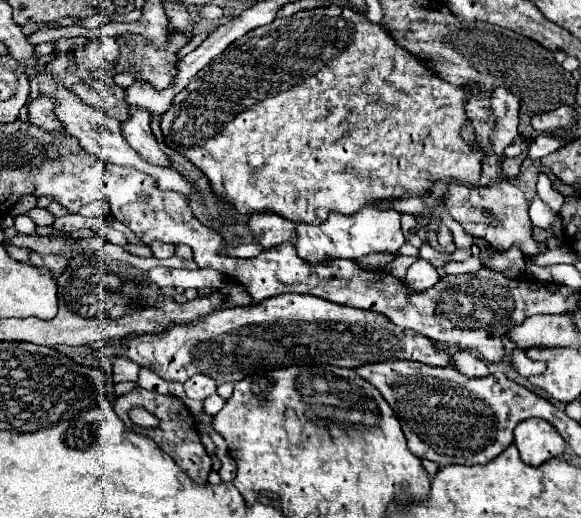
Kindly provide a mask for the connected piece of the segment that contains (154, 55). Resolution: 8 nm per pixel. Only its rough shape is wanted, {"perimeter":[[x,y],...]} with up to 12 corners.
{"perimeter":[[173,32],[165,48],[129,34],[119,70],[165,88],[175,78],[175,54],[187,44]]}

